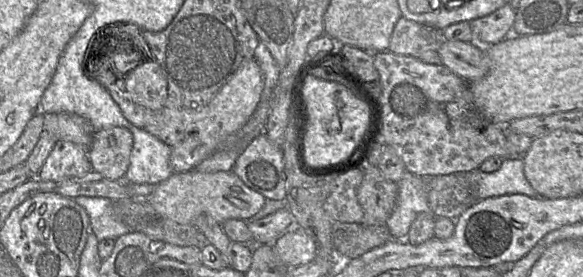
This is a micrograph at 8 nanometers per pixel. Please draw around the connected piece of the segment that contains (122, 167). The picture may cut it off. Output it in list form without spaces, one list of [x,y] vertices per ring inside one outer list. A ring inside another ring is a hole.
[[[126,128],[96,130],[88,152],[92,170],[111,180],[124,180],[132,148],[133,136]]]

